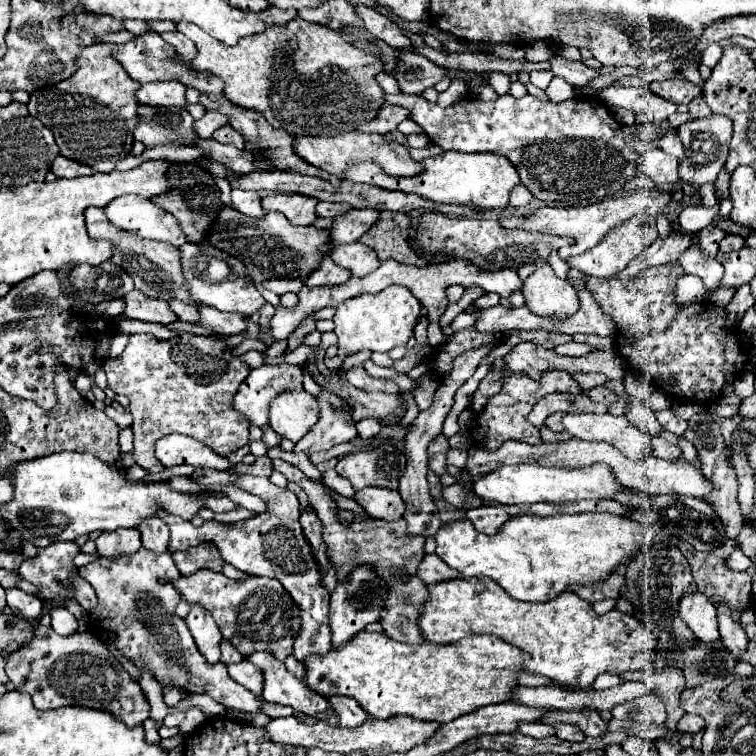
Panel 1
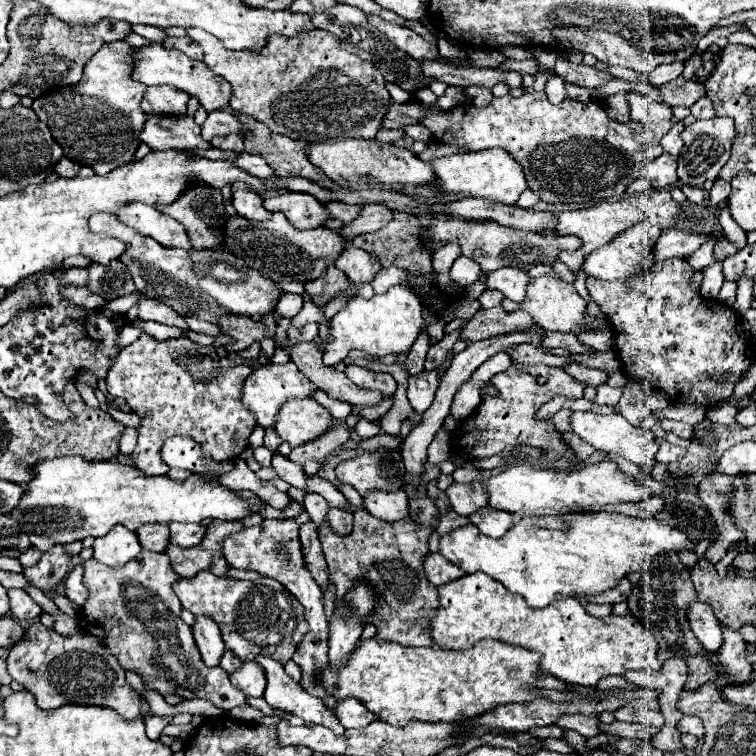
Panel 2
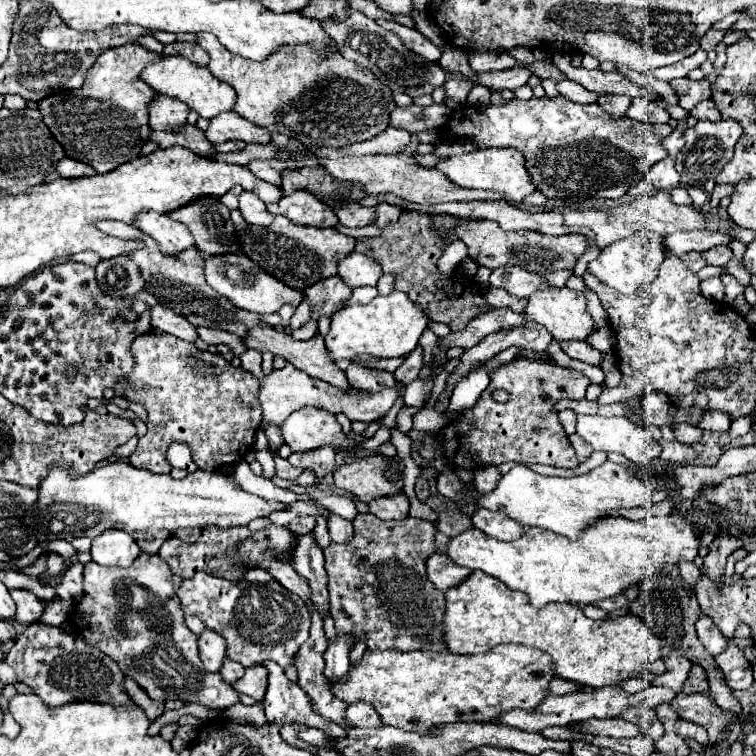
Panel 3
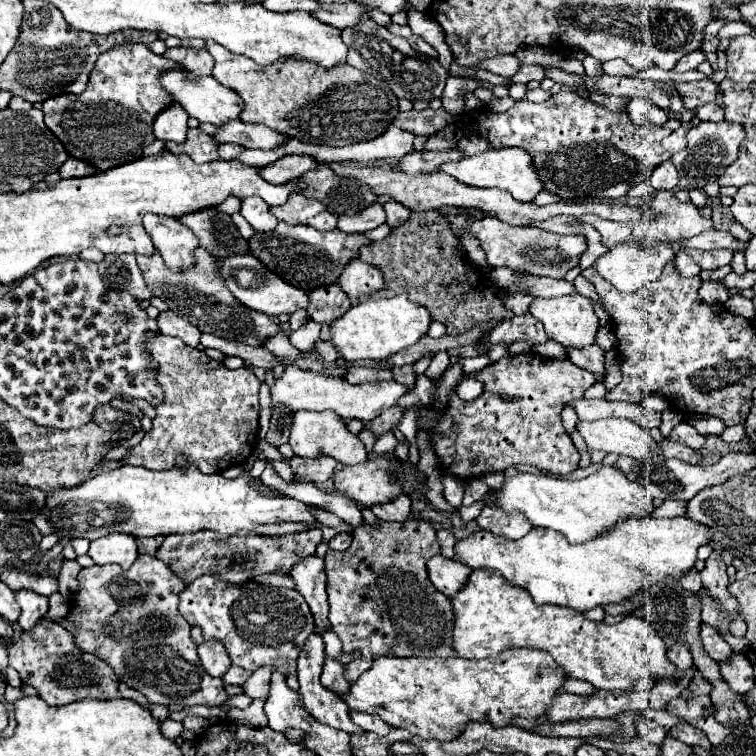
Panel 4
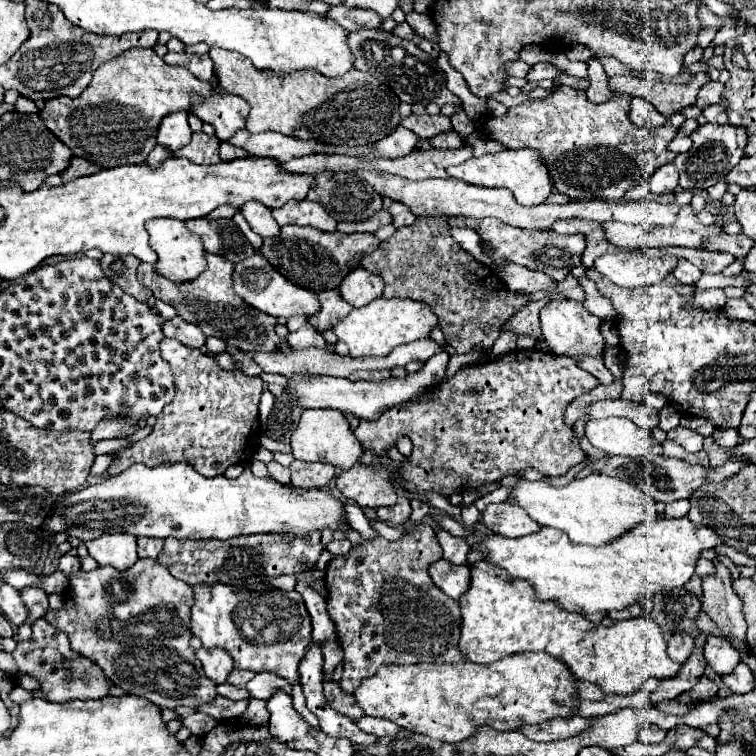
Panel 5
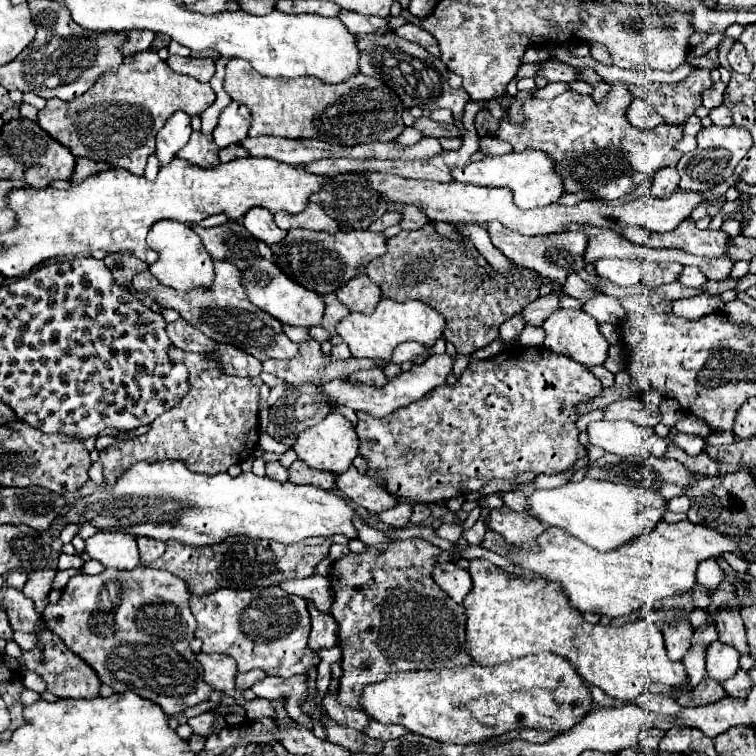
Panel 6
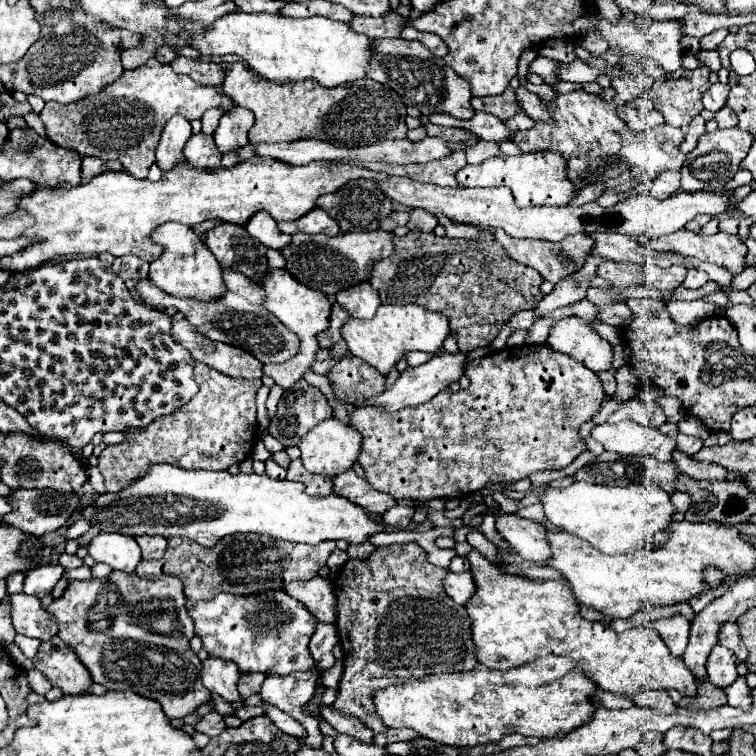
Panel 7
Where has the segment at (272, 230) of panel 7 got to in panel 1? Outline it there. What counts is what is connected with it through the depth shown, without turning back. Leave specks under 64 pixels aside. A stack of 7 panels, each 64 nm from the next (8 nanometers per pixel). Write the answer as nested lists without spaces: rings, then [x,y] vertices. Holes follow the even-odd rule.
[[[232,188],[232,208],[236,208],[238,212],[242,212],[246,216],[252,216],[252,218],[262,218],[264,216],[258,192]]]

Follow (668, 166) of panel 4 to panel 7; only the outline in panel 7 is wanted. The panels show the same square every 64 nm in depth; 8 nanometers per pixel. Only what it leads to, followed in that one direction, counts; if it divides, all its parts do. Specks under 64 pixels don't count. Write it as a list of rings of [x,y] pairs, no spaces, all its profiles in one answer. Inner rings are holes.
[[[662,172],[654,182],[652,182],[652,188],[650,188],[650,194],[658,200],[664,200],[668,196],[672,196],[674,192],[680,190],[680,174],[678,172]]]

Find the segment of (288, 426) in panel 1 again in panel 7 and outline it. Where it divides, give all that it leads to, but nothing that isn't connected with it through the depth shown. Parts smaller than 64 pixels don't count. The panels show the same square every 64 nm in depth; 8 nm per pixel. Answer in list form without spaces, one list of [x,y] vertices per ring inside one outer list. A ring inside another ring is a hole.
[[[328,418],[324,420],[320,426],[314,426],[306,436],[304,440],[300,440],[298,448],[302,452],[302,462],[304,462],[304,468],[312,474],[324,474],[324,476],[338,476],[340,472],[346,472],[352,468],[354,460],[358,458],[360,454],[360,444],[362,444],[362,436],[348,424],[340,422],[338,418]]]

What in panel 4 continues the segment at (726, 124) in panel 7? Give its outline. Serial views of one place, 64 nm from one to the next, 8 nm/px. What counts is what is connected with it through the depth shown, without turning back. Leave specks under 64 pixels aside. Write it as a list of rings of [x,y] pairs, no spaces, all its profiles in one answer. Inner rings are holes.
[[[712,102],[712,104],[702,104],[696,108],[696,116],[700,120],[710,120],[710,122],[722,122],[724,120],[724,110]]]

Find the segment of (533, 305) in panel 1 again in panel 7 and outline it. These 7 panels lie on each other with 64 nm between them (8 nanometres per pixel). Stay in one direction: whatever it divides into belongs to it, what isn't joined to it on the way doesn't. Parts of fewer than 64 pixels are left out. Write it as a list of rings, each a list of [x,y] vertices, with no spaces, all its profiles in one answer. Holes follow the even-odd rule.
[[[578,316],[556,320],[546,344],[556,352],[568,354],[592,372],[612,370],[612,346],[596,334],[590,320]]]

